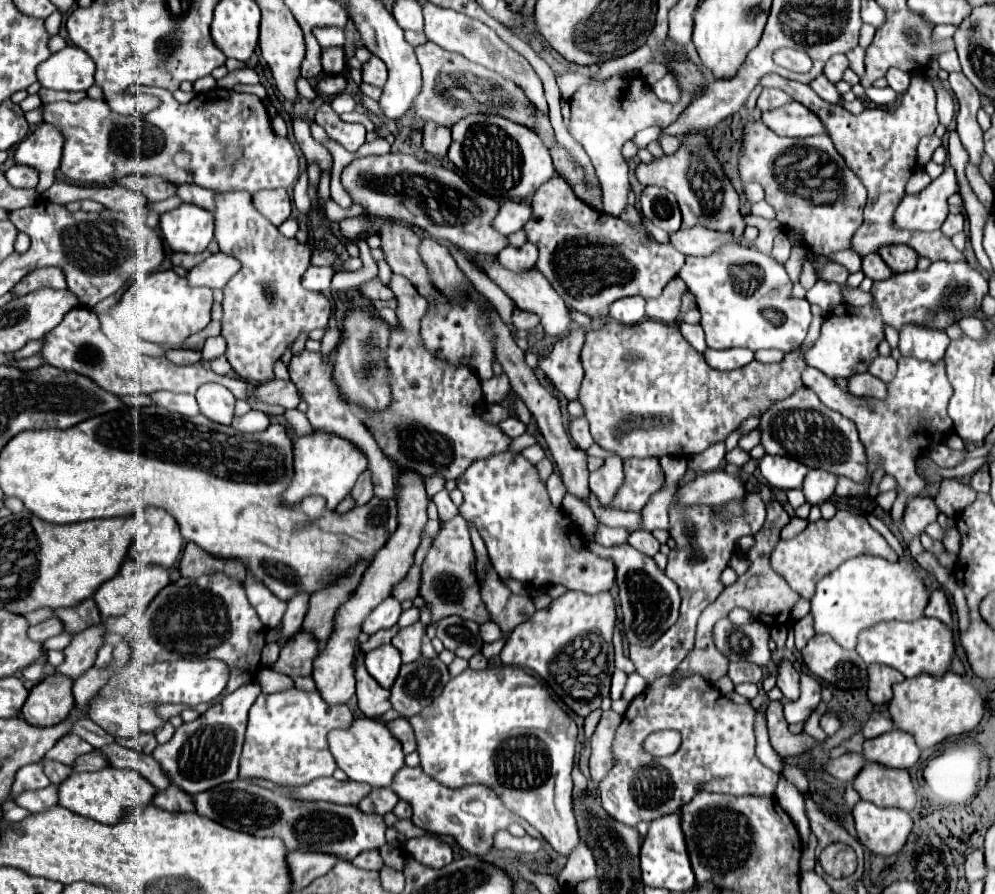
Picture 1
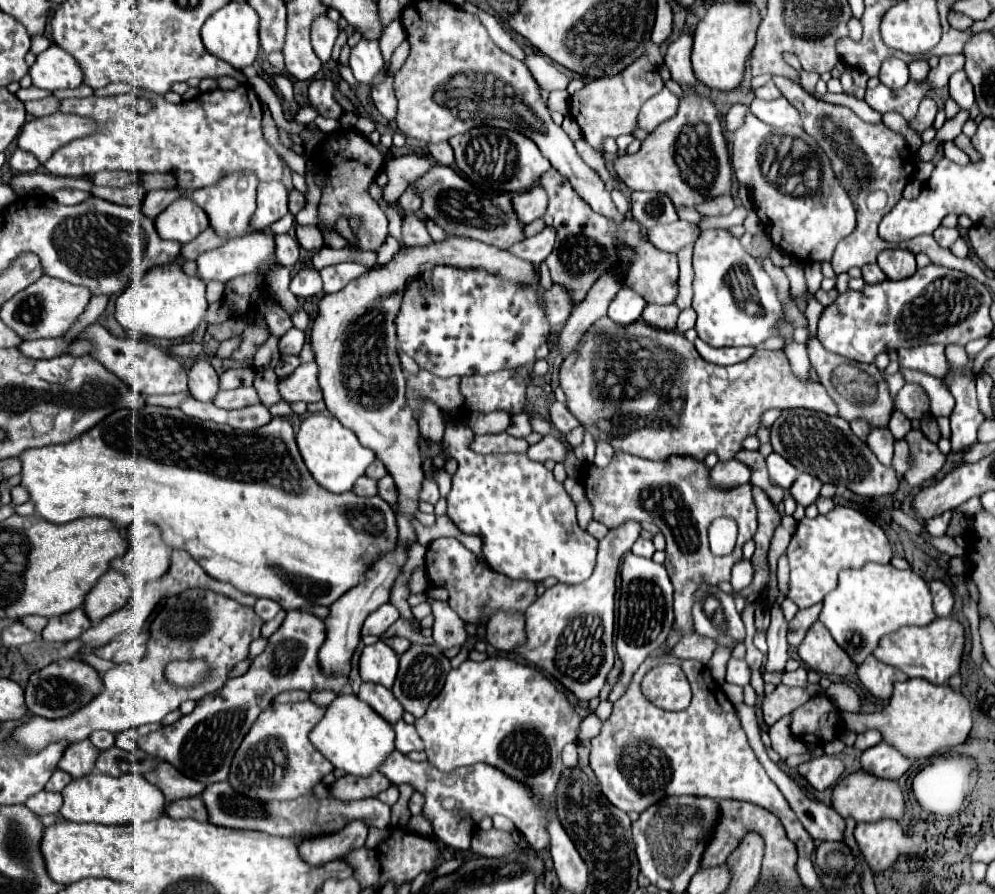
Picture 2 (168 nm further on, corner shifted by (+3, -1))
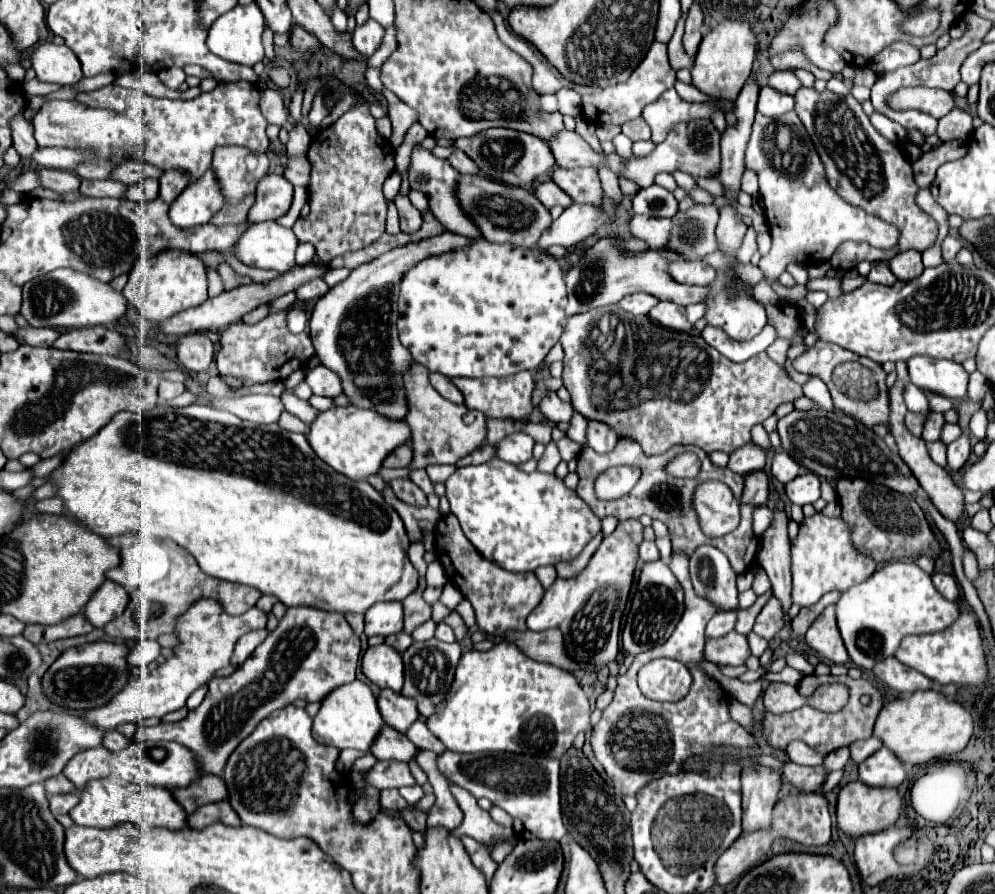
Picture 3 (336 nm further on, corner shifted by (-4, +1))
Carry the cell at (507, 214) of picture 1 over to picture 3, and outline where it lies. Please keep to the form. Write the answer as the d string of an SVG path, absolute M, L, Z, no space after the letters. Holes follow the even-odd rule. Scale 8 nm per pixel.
M548 179L546 183L542 183L538 189L536 189L536 197L550 209L554 205L562 205L564 209L568 205L572 205L572 197L568 197L552 179Z

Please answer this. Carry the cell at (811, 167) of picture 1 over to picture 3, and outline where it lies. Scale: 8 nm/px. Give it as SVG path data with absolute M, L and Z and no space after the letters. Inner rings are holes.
M794 111L780 119L762 117L756 113L746 151L746 167L754 169L758 175L760 195L764 199L766 221L772 237L770 253L758 263L764 271L765 280L753 286L754 297L762 305L778 303L778 295L772 290L771 282L786 269L788 261L828 261L836 247L844 241L864 241L878 249L892 249L898 243L900 231L896 225L888 225L878 217L870 217L860 207L846 203L828 185L820 157ZM776 123L784 133L782 139L772 137L772 129L776 133Z

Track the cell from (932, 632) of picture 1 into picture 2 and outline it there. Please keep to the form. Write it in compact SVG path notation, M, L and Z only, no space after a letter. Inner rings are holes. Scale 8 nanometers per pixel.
M941 617L925 627L901 627L881 637L881 643L877 645L873 655L883 663L901 669L907 677L921 677L935 685L943 685L951 675L959 671L963 647L965 647L963 625L951 617Z

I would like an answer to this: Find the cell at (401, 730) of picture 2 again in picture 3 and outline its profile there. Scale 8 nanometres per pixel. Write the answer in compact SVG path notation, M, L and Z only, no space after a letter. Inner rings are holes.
M422 721L412 723L412 727L408 729L406 737L408 737L416 747L420 747L420 749L430 749L430 751L434 751L434 753L438 753L438 755L446 751L446 749L444 749L444 743L442 743L436 735L432 735L430 729L426 727L426 723L422 723Z

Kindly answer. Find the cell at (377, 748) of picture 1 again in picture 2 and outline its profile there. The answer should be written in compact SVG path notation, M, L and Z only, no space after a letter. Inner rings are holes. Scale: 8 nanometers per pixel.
M339 695L329 707L325 717L315 725L309 735L311 743L333 763L335 769L343 769L355 777L367 777L379 771L381 763L395 751L393 725L385 723L367 703L359 701L355 695Z

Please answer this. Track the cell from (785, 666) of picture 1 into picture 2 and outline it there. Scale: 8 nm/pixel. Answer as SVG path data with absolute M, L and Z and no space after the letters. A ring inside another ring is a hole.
M771 607L771 625L767 629L767 661L765 661L765 671L769 673L783 673L785 663L787 663L787 621L783 619L783 613L779 607Z

